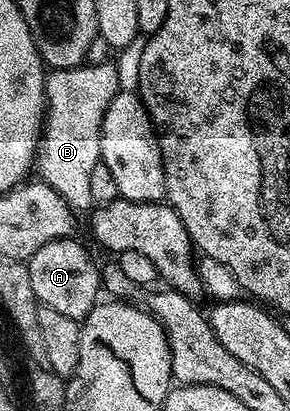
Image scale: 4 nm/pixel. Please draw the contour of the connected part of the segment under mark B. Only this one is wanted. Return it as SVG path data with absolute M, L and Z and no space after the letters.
M85 63L67 71L50 70L45 77L43 134L35 160L40 182L68 201L74 212L88 212L94 206L91 197L91 169L101 162L101 126L107 105L117 96L117 64Z

